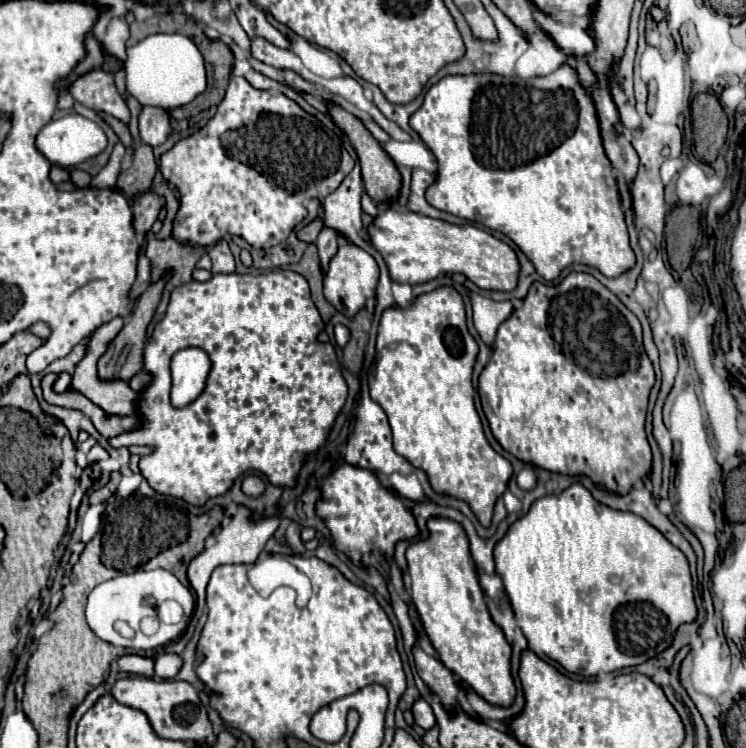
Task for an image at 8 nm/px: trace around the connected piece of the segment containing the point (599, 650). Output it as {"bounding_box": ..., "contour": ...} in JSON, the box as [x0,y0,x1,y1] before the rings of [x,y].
{"bounding_box":[494,482,696,676],"contour":[[[574,482],[570,488],[566,488],[560,494],[538,498],[530,506],[528,514],[518,518],[508,528],[504,538],[496,544],[494,560],[496,560],[496,574],[504,582],[504,594],[510,600],[516,622],[518,622],[520,630],[524,632],[524,636],[528,638],[530,646],[538,652],[544,652],[550,660],[558,662],[568,672],[574,672],[574,674],[580,674],[580,676],[598,676],[600,672],[614,672],[614,670],[626,668],[626,666],[642,664],[642,662],[646,662],[648,658],[654,658],[656,654],[660,654],[662,650],[666,650],[672,644],[672,638],[674,638],[680,624],[694,622],[694,618],[696,618],[692,576],[690,576],[686,556],[674,544],[664,540],[664,536],[660,536],[660,532],[656,532],[656,528],[652,528],[644,518],[640,518],[632,512],[612,510],[606,504],[600,504],[598,500],[594,500],[590,490],[586,490],[580,482]]]}

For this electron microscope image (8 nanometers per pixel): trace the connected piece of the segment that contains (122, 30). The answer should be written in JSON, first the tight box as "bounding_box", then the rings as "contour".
{"bounding_box":[104,18,128,60],"contour":[[[112,18],[108,24],[104,48],[118,60],[124,60],[126,56],[126,40],[128,40],[128,24],[126,18]]]}

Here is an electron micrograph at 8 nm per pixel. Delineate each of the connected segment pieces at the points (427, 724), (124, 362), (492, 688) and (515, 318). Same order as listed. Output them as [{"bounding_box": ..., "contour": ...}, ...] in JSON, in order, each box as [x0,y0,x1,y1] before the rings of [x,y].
[{"bounding_box":[412,698,436,730],"contour":[[[422,698],[414,702],[412,714],[414,714],[414,720],[416,720],[416,724],[418,724],[420,728],[424,728],[424,730],[430,730],[430,728],[436,724],[436,718],[434,718],[434,714],[432,714],[432,708],[430,708],[430,704],[426,704]]]},{"bounding_box":[98,280,164,382],"contour":[[[164,280],[154,282],[138,298],[130,320],[118,332],[118,336],[110,342],[108,350],[102,354],[102,358],[98,362],[98,376],[100,376],[100,380],[124,380],[124,382],[130,382],[142,370],[142,350],[144,350],[144,342],[146,342],[146,328],[152,322],[152,316],[154,316],[154,312],[158,308],[160,300],[162,300],[162,288],[164,288]]]},{"bounding_box":[406,518,516,706],"contour":[[[430,518],[428,538],[406,550],[410,572],[410,596],[422,618],[424,630],[442,664],[466,686],[496,706],[510,706],[516,694],[510,674],[510,644],[502,628],[492,620],[478,582],[476,566],[464,528],[450,518]]]},{"bounding_box":[478,272,654,494],"contour":[[[570,272],[558,286],[546,286],[540,282],[534,282],[518,310],[512,312],[508,320],[504,320],[498,328],[494,350],[490,356],[490,362],[484,366],[480,378],[478,378],[478,394],[482,402],[482,410],[490,422],[494,438],[500,442],[500,446],[516,456],[518,460],[526,464],[534,464],[538,468],[558,472],[558,474],[570,474],[578,476],[584,474],[592,478],[594,484],[604,484],[608,490],[616,494],[630,492],[632,484],[636,480],[642,480],[652,466],[652,452],[650,444],[646,440],[644,432],[644,420],[646,420],[646,408],[648,408],[648,394],[654,386],[654,368],[652,362],[648,360],[644,346],[642,346],[642,328],[638,318],[614,296],[604,284],[600,284],[592,274],[584,272]]]}]

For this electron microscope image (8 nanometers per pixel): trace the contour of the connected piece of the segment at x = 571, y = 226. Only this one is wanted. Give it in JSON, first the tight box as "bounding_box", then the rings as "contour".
{"bounding_box":[410,64,634,280],"contour":[[[564,64],[548,76],[526,78],[526,80],[518,78],[518,76],[506,78],[506,76],[498,76],[498,74],[450,74],[428,90],[424,104],[410,116],[410,126],[418,132],[418,136],[428,146],[428,150],[436,156],[436,162],[438,162],[436,180],[434,180],[434,184],[428,186],[426,200],[434,208],[446,210],[446,212],[466,218],[470,222],[484,224],[490,230],[504,232],[528,256],[528,260],[536,266],[536,272],[544,280],[554,280],[570,264],[588,264],[592,268],[598,268],[604,276],[620,276],[620,272],[626,272],[628,268],[632,268],[634,252],[628,244],[628,230],[626,230],[626,222],[624,222],[624,212],[620,208],[616,182],[610,172],[610,160],[606,158],[606,152],[602,146],[596,108],[594,108],[592,98],[580,86],[574,68]]]}

